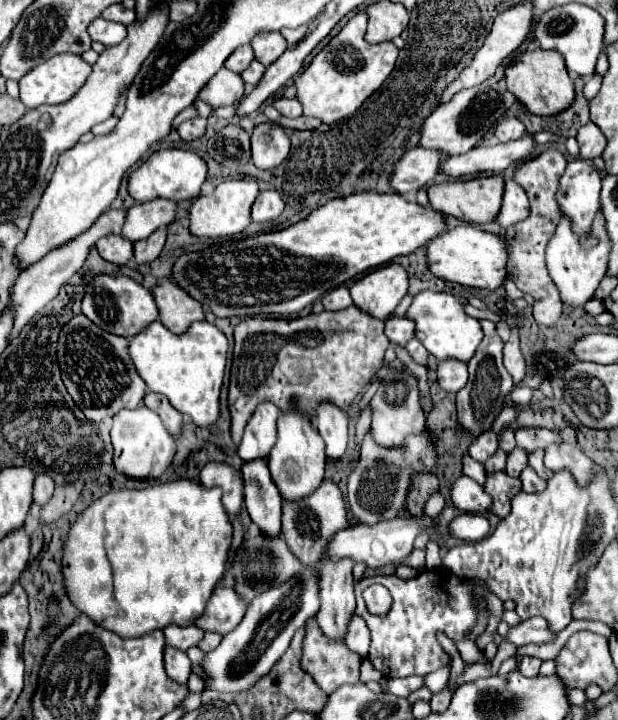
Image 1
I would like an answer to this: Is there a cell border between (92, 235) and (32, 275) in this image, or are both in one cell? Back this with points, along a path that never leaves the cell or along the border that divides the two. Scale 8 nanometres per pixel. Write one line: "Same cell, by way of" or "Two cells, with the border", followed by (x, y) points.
Same cell, by way of (63, 258)

